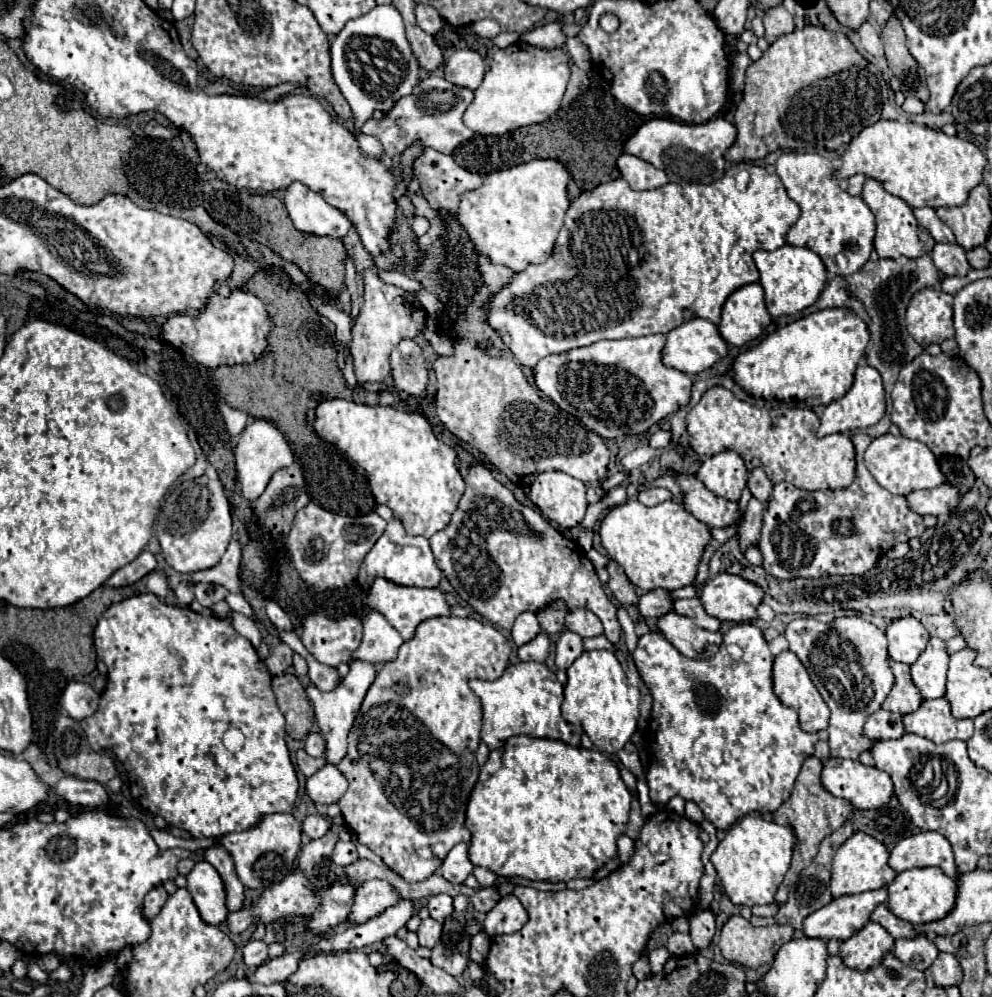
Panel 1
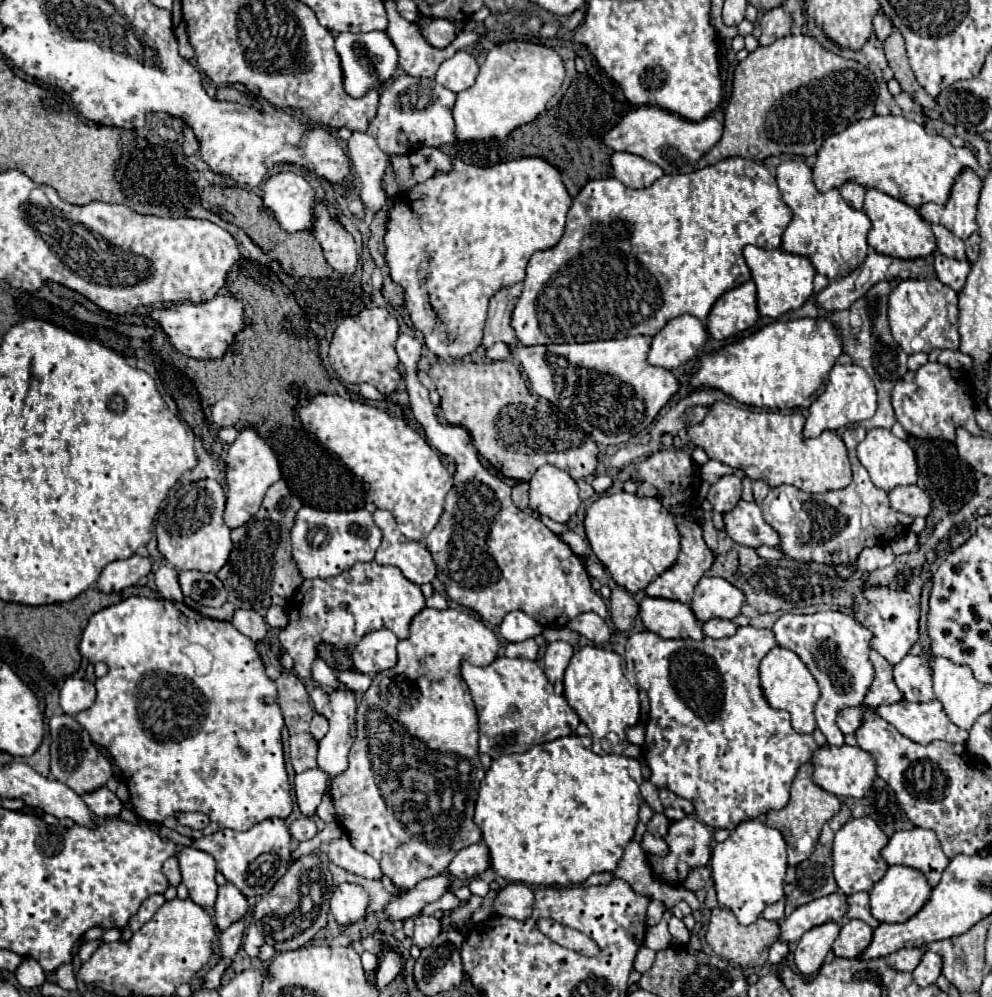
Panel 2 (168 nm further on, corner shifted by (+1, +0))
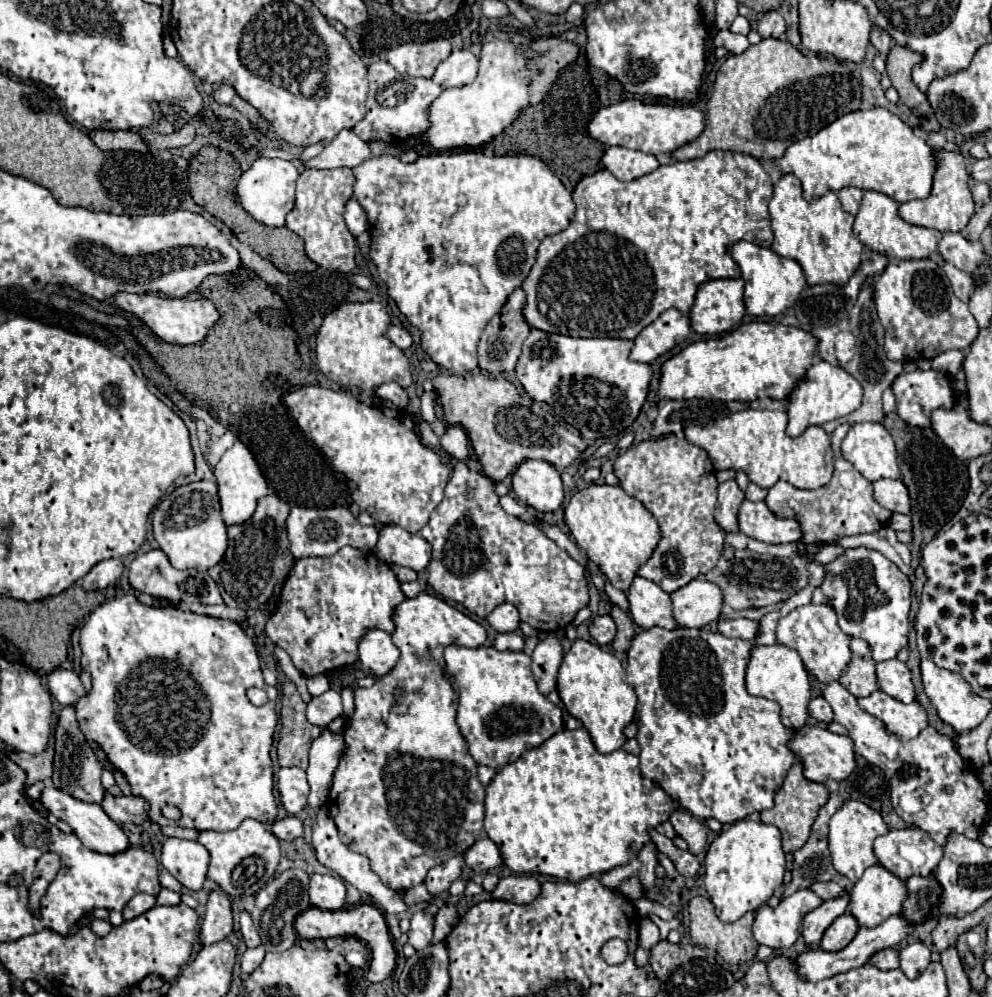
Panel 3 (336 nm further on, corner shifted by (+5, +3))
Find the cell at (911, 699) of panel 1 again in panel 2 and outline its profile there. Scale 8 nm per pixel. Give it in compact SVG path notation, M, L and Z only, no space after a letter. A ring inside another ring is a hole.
M874 649L870 651L870 661L874 665L874 681L864 697L864 705L868 707L880 707L880 705L890 705L902 701L902 693L898 691L894 679L892 679L892 665L886 663L886 659L876 653Z

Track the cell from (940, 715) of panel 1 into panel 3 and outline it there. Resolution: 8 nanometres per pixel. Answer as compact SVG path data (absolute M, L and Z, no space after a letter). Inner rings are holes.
M874 692L866 698L858 698L858 704L866 712L880 718L886 728L902 740L912 740L914 736L918 736L918 732L922 732L922 728L928 726L928 712L916 700L902 704L900 700L894 700L884 692Z

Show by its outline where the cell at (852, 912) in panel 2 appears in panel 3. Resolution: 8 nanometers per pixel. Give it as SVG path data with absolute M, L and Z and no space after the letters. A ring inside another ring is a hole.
M816 882L810 886L822 900L832 900L834 896L842 896L842 892L848 894L846 888L842 888L840 882Z

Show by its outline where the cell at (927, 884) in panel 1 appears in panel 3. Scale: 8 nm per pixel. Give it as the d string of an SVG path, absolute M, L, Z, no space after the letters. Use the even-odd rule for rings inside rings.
M876 864L866 868L854 884L850 912L860 926L874 928L890 916L900 914L902 900L906 900L906 882Z

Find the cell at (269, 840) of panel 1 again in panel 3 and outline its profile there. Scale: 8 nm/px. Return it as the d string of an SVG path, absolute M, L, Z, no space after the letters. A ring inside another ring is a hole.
M246 818L236 830L230 832L200 832L198 842L210 852L208 878L216 882L230 896L256 894L274 876L280 860L280 840L270 832L270 828L254 818Z

